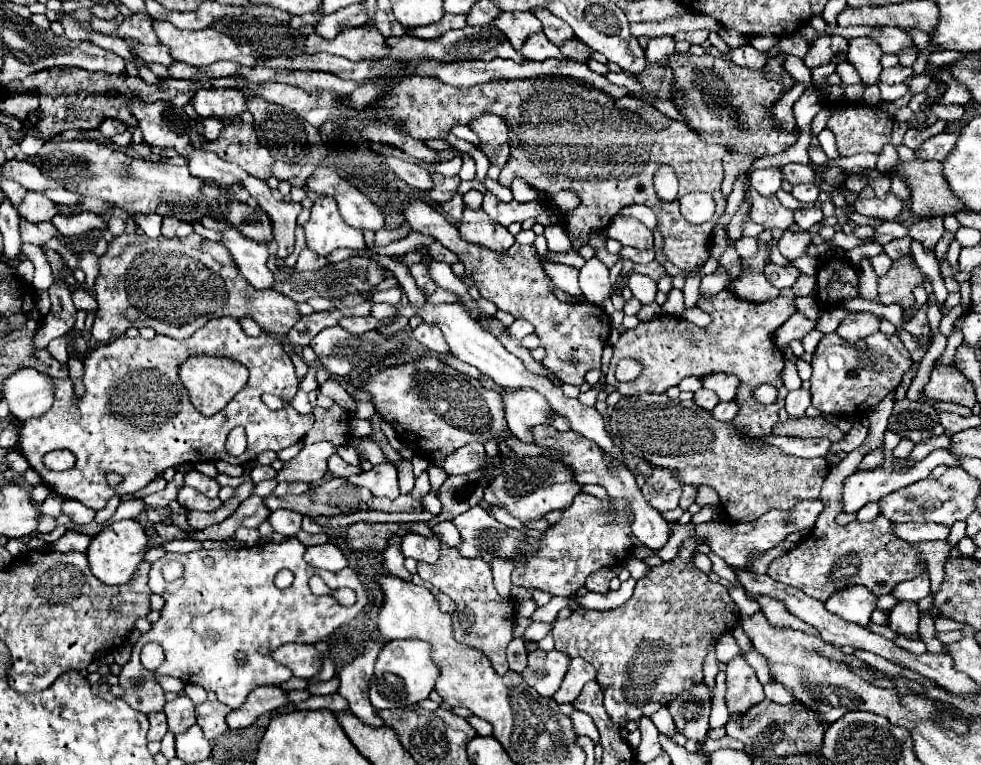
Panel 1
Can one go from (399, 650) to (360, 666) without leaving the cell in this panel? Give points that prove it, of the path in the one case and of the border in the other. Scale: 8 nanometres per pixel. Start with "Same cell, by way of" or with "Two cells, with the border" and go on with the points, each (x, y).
Two cells, with the border (377, 710), (372, 706), (370, 700), (369, 685), (374, 673), (377, 657), (384, 647), (385, 641)

